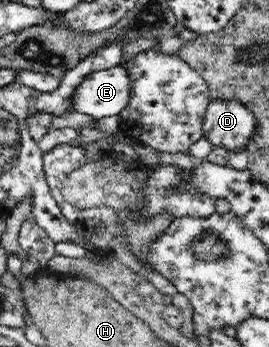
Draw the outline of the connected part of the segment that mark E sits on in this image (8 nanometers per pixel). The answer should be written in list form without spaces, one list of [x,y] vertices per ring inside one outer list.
[[[122,64],[88,75],[75,91],[75,110],[99,119],[119,116],[131,100],[132,76]]]

